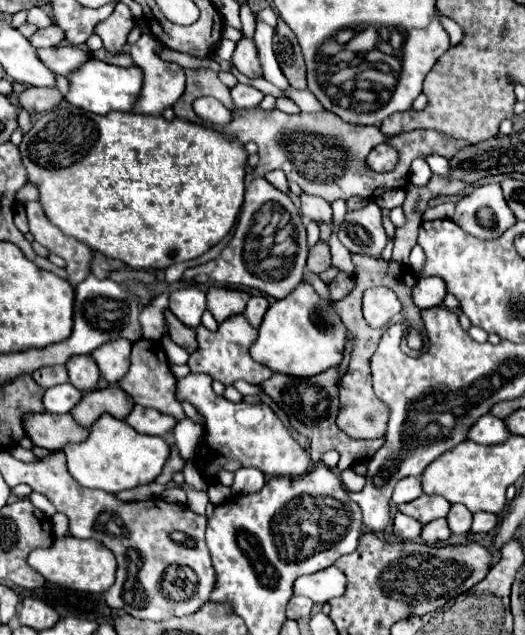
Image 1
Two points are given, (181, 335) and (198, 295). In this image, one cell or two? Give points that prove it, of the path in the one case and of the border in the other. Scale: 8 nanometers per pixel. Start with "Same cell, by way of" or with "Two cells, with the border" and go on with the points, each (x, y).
Two cells, with the border (169, 309), (182, 323), (185, 323), (188, 327), (195, 328)

